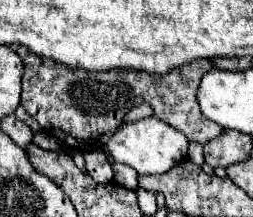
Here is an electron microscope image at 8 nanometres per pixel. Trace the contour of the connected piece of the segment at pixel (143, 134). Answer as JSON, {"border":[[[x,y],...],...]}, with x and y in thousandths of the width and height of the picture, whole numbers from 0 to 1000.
{"border":[[[557,544],[542,562],[486,562],[439,627],[439,645],[407,673],[407,700],[447,728],[447,747],[502,756],[534,774],[549,802],[644,802],[715,737],[739,728],[739,664],[747,645],[692,599],[684,581],[660,581],[628,544]]]}

